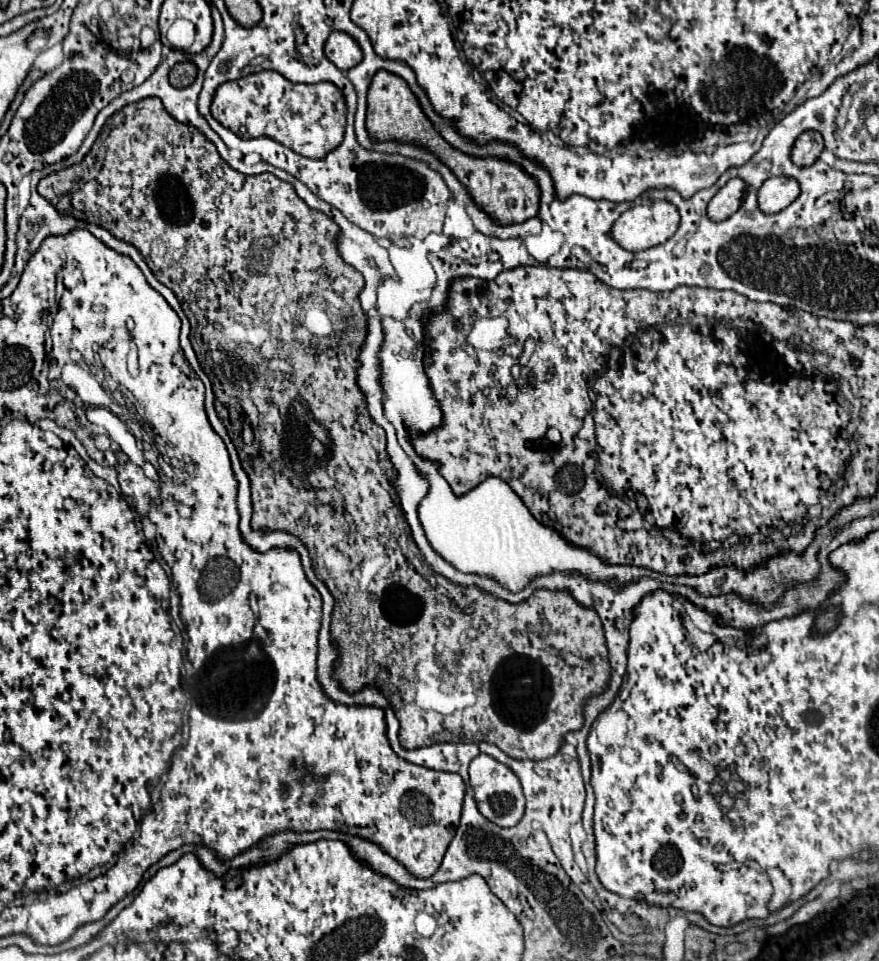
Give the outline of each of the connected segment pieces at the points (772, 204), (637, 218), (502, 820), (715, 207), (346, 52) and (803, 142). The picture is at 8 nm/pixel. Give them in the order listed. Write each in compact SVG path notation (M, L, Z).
M781 175L781 177L771 177L761 185L757 193L757 203L763 213L773 215L791 205L797 195L799 195L797 181Z
M669 201L627 209L613 225L611 237L627 251L639 253L667 241L679 225L679 213Z
M477 755L469 765L469 783L475 789L475 801L481 815L487 817L491 823L499 827L513 827L521 821L525 813L525 797L519 779L509 767L489 755Z
M741 179L727 181L725 187L721 187L719 193L709 201L707 217L711 221L729 219L739 209L739 205L743 203L743 195L745 195L745 183Z
M333 31L325 43L325 57L331 63L335 63L339 69L349 71L351 67L359 65L359 61L363 59L363 53L353 37L341 31Z
M805 131L797 137L791 149L791 161L799 167L813 165L823 151L823 137L817 131Z

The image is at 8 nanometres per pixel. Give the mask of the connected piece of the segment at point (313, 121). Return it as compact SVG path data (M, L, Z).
M261 71L223 83L211 103L211 115L237 137L269 137L305 157L323 157L343 141L345 99L333 83L293 83L277 71Z

